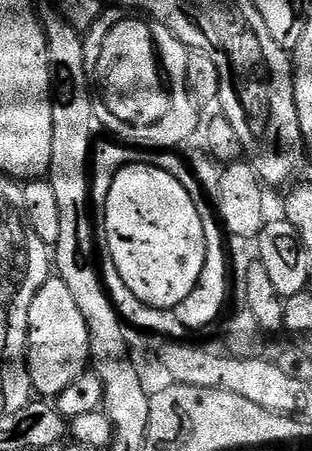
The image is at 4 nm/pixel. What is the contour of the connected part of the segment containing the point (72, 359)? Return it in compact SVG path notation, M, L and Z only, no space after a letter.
M49 277L38 289L34 301L30 301L30 317L28 318L28 376L32 382L31 390L40 397L55 397L63 393L66 385L74 381L89 366L90 333L86 329L86 320L78 309L66 281L59 277Z

